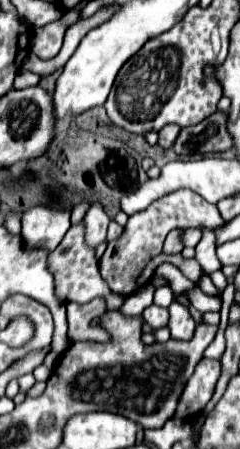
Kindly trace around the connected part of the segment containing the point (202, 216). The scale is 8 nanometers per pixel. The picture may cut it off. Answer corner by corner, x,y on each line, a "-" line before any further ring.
177,190
175,194
167,194
159,200
155,200
149,208
133,214
127,222
127,230
119,240
113,240
107,244
107,250
99,262
99,270
103,280
109,284
111,292
119,292
119,294
133,294
137,288
141,288
147,280
153,278
155,268
161,262
173,262
177,268
181,268
181,272
197,282
201,276
201,266
197,260
183,260
179,254
167,256
163,254
163,242
167,232
171,232
173,228
197,228
203,227
215,230
215,226
221,226
223,218
219,216
217,206
205,202
203,198
199,198
199,194
191,192
191,190

